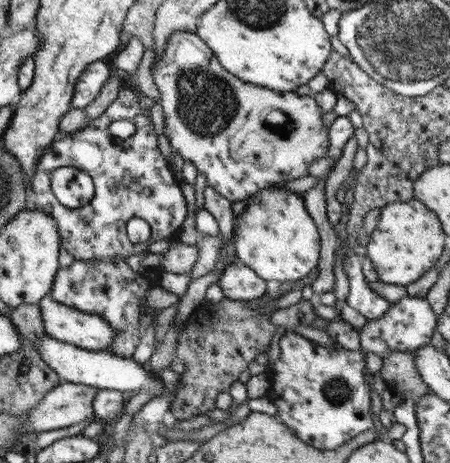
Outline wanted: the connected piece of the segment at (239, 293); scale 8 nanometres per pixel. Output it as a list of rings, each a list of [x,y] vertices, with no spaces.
[[[236,261],[223,269],[218,286],[223,297],[234,301],[249,301],[266,293],[265,281]]]

